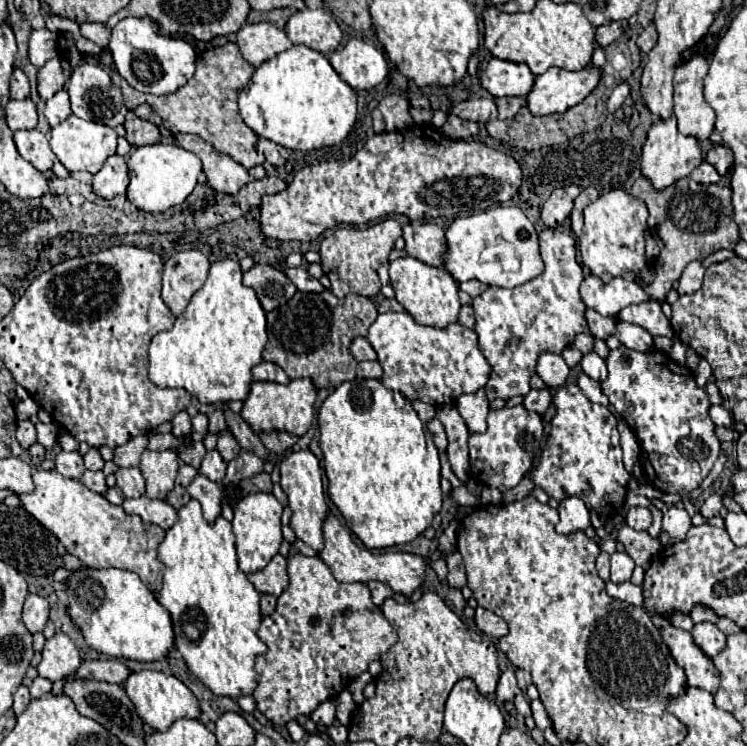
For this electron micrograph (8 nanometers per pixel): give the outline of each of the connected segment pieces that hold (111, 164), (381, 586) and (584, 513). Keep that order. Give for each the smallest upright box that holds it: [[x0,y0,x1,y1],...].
[[92,154,128,198],[368,582,394,606],[556,496,590,534]]

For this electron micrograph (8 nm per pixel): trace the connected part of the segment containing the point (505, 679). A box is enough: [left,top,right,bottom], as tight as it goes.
[496,666,521,702]

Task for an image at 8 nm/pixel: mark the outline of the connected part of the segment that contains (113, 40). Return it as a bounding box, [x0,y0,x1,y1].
[110,18,196,96]

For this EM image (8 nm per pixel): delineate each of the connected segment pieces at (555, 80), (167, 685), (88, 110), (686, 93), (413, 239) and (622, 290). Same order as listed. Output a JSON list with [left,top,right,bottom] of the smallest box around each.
[[528,66,600,116],[122,670,200,730],[66,64,124,128],[674,54,714,140],[404,222,446,266],[580,276,648,316]]

